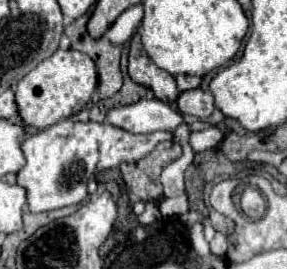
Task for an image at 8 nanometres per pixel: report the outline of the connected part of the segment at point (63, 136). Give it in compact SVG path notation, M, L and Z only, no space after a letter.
M61 120L51 128L45 128L21 142L21 150L27 158L25 166L17 172L17 184L27 190L27 206L31 212L47 212L71 204L83 202L83 182L89 180L99 162L99 142L113 140L121 146L121 162L135 162L149 154L159 142L173 140L171 132L131 134L123 128L115 128L107 122L71 122Z

